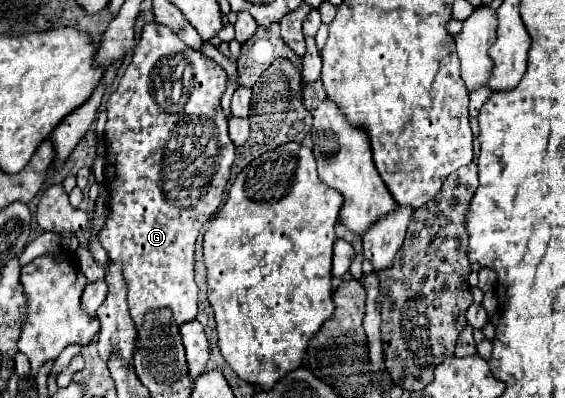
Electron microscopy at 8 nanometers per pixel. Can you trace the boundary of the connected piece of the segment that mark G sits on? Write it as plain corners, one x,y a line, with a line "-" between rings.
150,22
144,26
142,38
134,46
132,62
106,104
104,186
110,190
112,202
106,226
100,232
100,242
112,262
124,264
128,306
136,326
148,310
158,310
162,306
172,308
174,320
180,326
196,318
198,288
194,282
194,244
202,226
222,202
236,156
234,144
228,138
228,120
220,106
224,88
226,72
214,60
188,48
172,28

